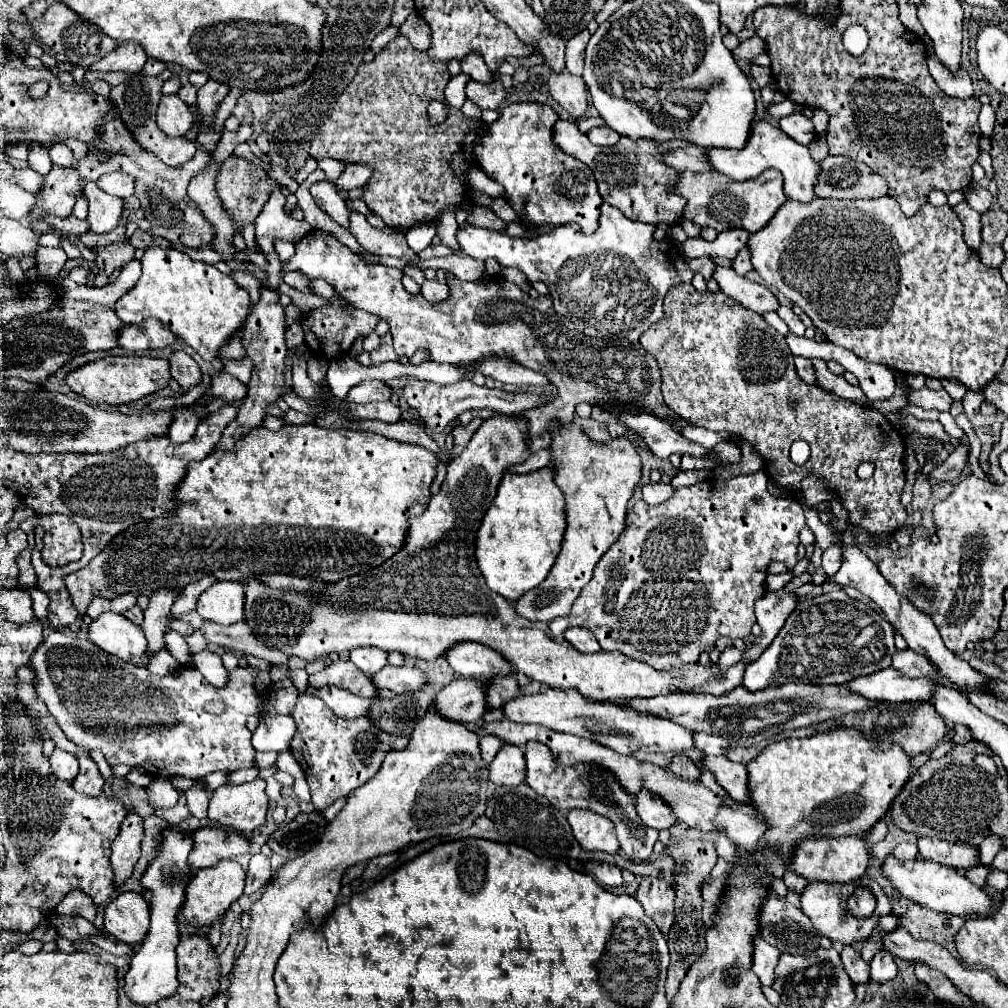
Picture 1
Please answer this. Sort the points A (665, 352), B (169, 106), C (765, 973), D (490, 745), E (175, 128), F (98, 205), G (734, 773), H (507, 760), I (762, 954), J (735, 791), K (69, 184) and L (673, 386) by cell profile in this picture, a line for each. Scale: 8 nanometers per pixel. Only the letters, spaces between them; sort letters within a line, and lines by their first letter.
A L
B E
C I
D
F
G J
H
K

